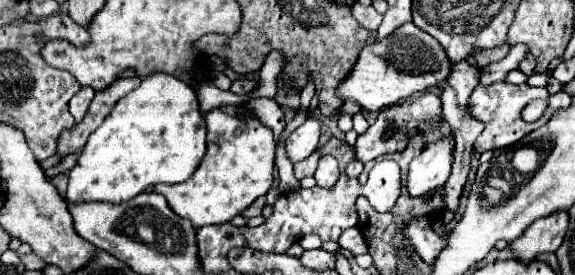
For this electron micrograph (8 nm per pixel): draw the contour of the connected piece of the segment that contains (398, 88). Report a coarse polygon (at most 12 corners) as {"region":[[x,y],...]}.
{"region":[[413,23],[363,47],[341,101],[381,111],[441,83],[451,61]]}

